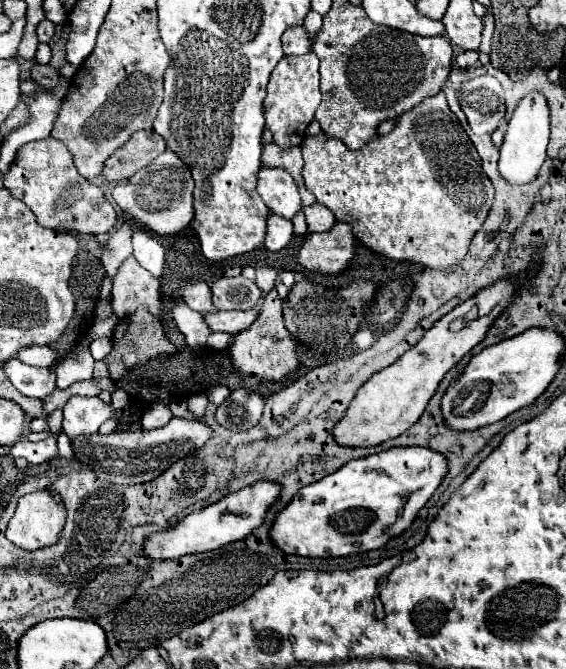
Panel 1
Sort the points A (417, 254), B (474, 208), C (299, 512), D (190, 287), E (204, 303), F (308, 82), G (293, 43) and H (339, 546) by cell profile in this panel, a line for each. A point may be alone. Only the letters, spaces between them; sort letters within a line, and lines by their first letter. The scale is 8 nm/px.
A B
C H
D E
F
G

